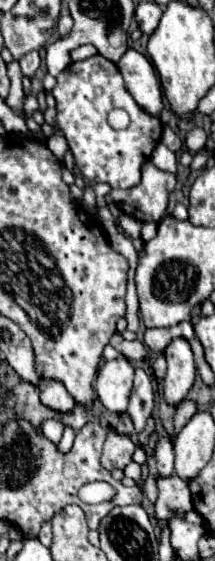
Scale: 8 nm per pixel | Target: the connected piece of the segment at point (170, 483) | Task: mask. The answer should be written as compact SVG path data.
M170 475L170 477L156 477L156 487L160 491L158 501L154 505L156 511L156 519L166 519L168 521L168 505L176 505L176 509L184 509L190 511L194 509L192 505L192 493L188 489L188 485L184 481L180 481L180 477Z

